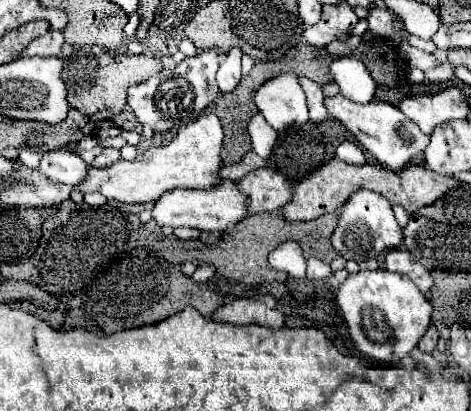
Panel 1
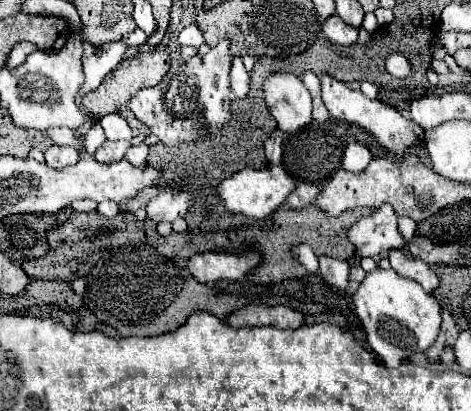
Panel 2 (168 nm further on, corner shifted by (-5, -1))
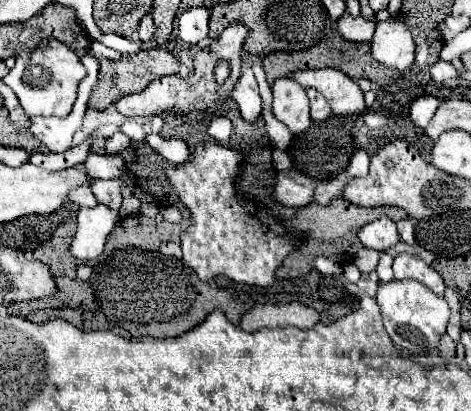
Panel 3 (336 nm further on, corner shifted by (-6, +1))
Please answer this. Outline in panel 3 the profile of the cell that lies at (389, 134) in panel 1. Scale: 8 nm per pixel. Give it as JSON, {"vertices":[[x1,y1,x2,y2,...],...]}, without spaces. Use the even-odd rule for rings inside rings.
{"vertices":[[317,68,289,74,303,88,319,90,331,104,335,114,361,114,365,112,361,88,343,72,335,68]]}

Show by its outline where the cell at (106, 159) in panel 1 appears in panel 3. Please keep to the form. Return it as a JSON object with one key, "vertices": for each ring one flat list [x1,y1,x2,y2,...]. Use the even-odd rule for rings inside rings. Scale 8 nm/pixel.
{"vertices":[[113,134,109,140,107,140,107,154,117,154,121,150,125,150,129,146,129,138,125,134]]}

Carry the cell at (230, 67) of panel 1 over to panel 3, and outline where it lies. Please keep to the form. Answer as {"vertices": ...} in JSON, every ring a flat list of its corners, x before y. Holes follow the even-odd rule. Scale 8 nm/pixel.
{"vertices":[[245,68,239,82,235,84,233,92,231,92,233,100,239,106,239,114,243,116,245,122,253,124,259,120,263,104,261,104,261,96,259,96,259,88,257,88,257,80,253,76,251,68]]}

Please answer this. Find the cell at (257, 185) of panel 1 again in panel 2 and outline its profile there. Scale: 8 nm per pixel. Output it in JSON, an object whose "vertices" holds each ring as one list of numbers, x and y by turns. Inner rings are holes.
{"vertices":[[304,182,304,184,298,184,296,188,294,188,294,192,290,194,290,198,286,198,286,204,282,204,284,208,292,208,292,210,296,210,296,208,304,208,304,206,308,206,308,204,312,204,314,200,316,200,316,196,318,196,318,186,314,186,314,184,308,184,308,182]]}

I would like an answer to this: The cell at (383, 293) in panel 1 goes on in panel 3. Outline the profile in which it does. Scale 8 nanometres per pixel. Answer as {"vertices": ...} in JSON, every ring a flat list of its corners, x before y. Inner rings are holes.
{"vertices":[[391,280,379,284,377,304,383,314,383,326,395,346,411,354,429,354,439,346,439,338,445,334,449,320,449,306,445,298,437,296,417,280]]}

